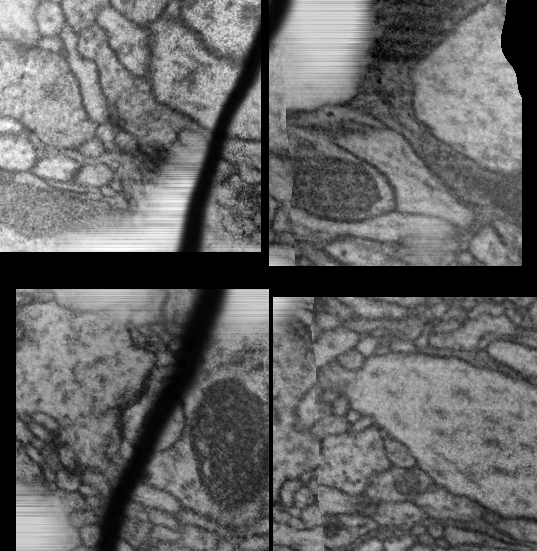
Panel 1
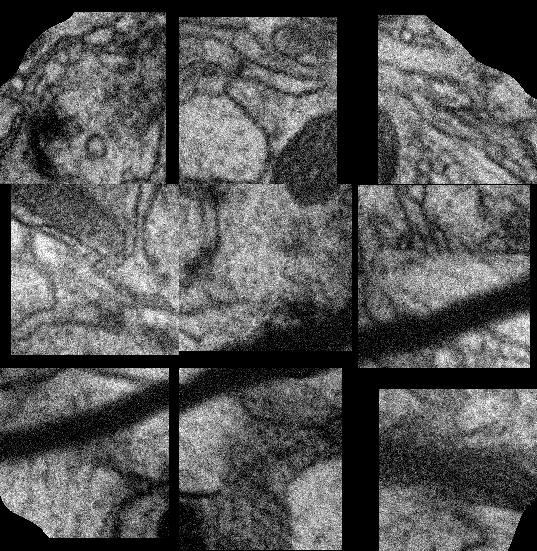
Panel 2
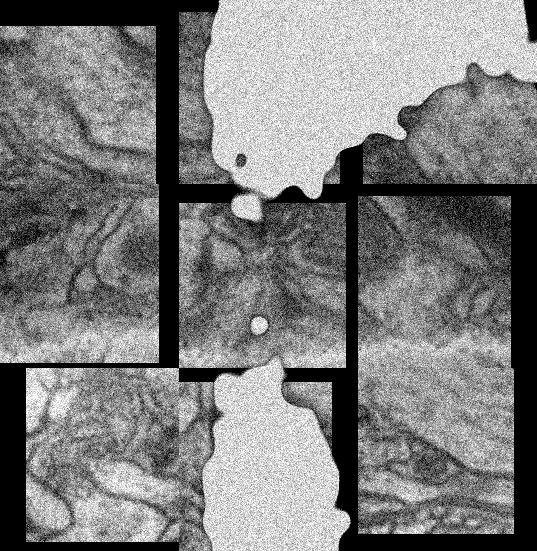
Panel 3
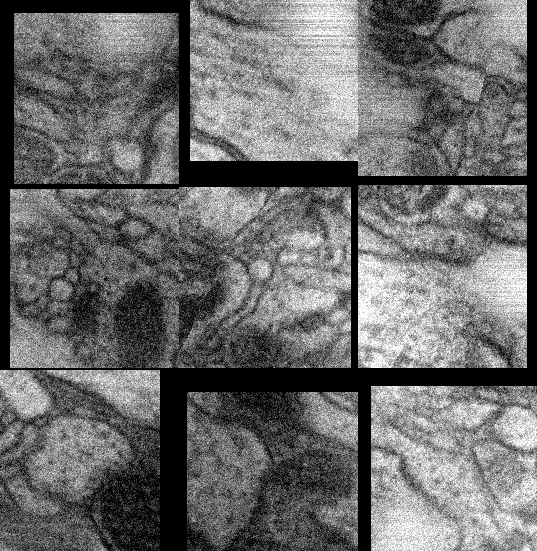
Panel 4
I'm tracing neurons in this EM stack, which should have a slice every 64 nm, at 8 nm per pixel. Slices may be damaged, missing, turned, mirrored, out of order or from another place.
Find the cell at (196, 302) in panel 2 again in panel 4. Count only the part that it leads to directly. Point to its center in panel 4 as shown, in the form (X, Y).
(126, 154)

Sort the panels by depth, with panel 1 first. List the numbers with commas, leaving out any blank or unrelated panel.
1, 2, 3, 4

